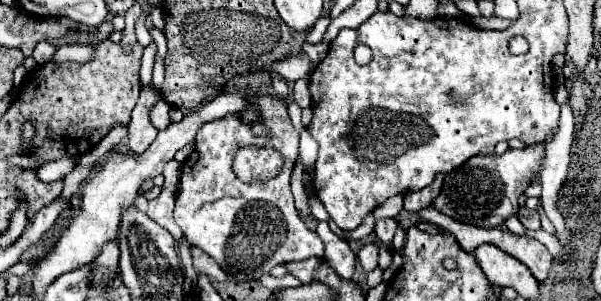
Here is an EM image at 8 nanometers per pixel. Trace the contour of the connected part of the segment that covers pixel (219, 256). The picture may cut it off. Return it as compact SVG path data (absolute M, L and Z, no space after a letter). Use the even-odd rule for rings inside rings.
M276 96L250 98L262 112L264 124L272 130L272 138L254 136L248 124L238 122L238 114L228 114L216 122L204 124L196 134L196 148L184 160L180 188L176 194L174 220L182 228L186 240L212 256L220 268L234 278L260 280L282 262L324 256L324 244L316 232L310 232L298 216L290 192L290 174L298 158L298 134L288 118L288 104ZM260 146L274 148L282 154L284 166L278 176L258 182L242 182L232 170L234 156L240 148Z

